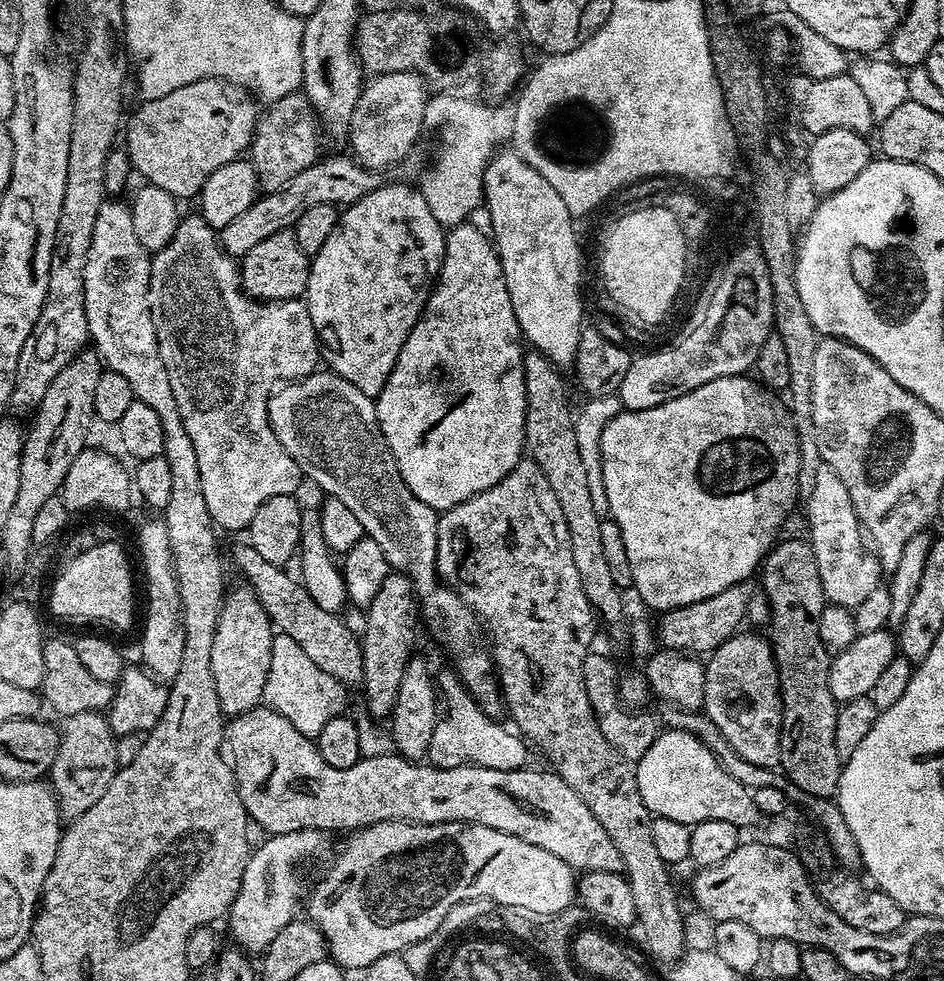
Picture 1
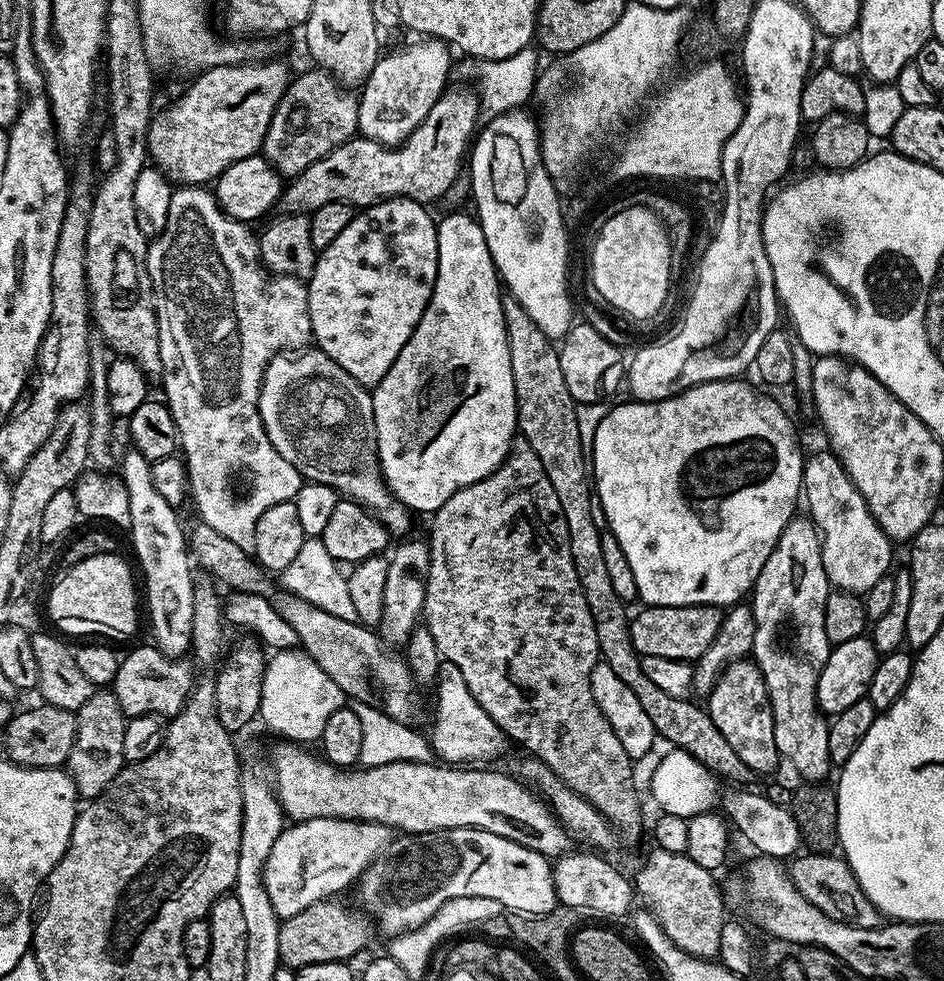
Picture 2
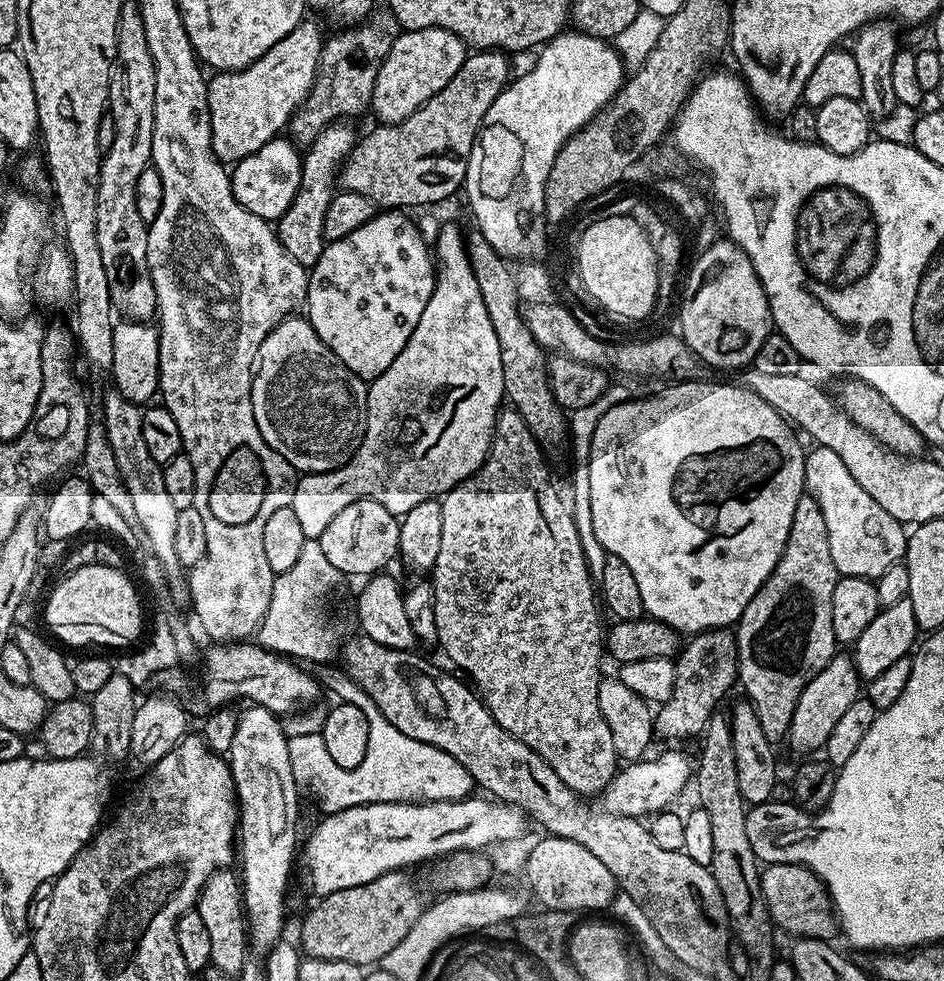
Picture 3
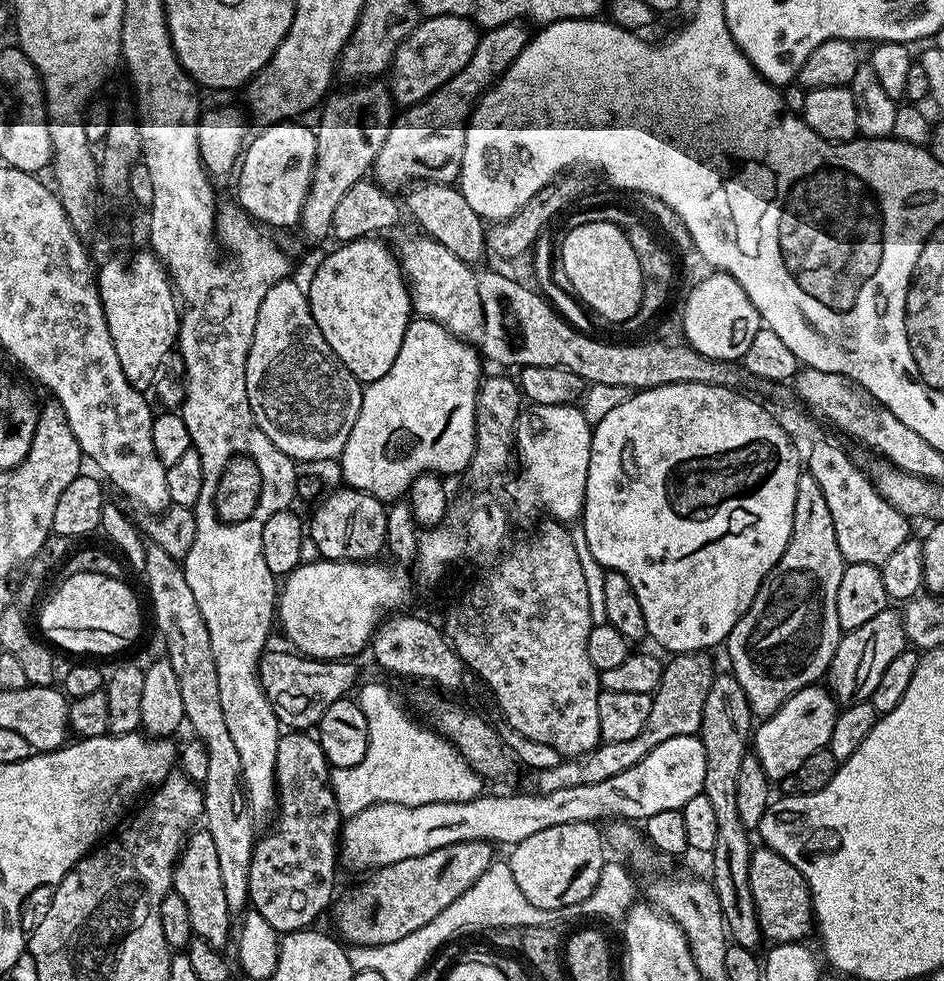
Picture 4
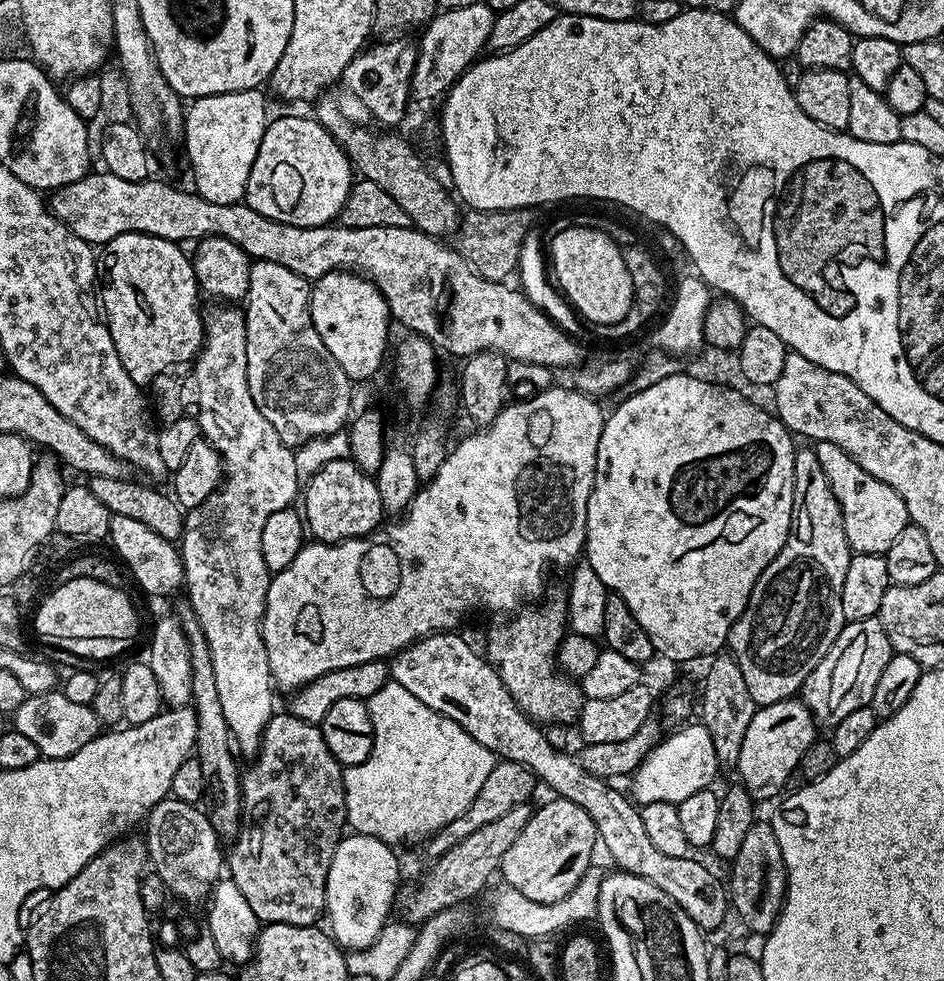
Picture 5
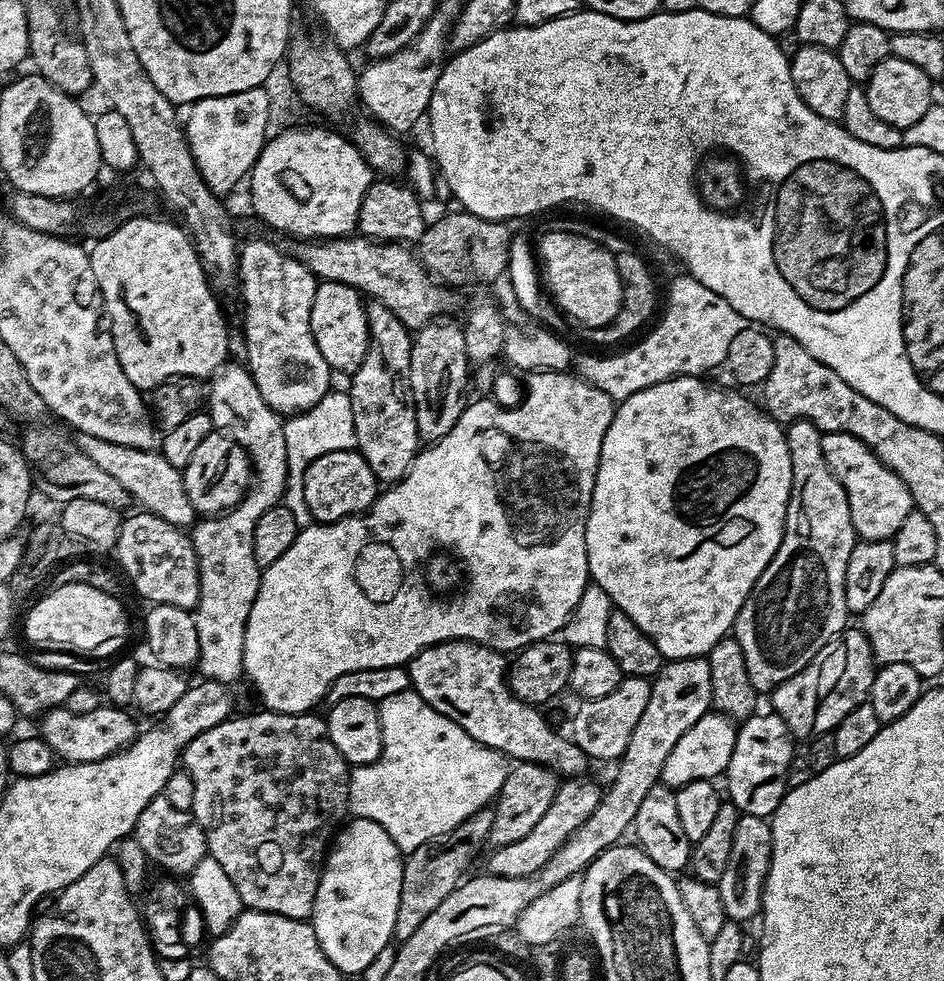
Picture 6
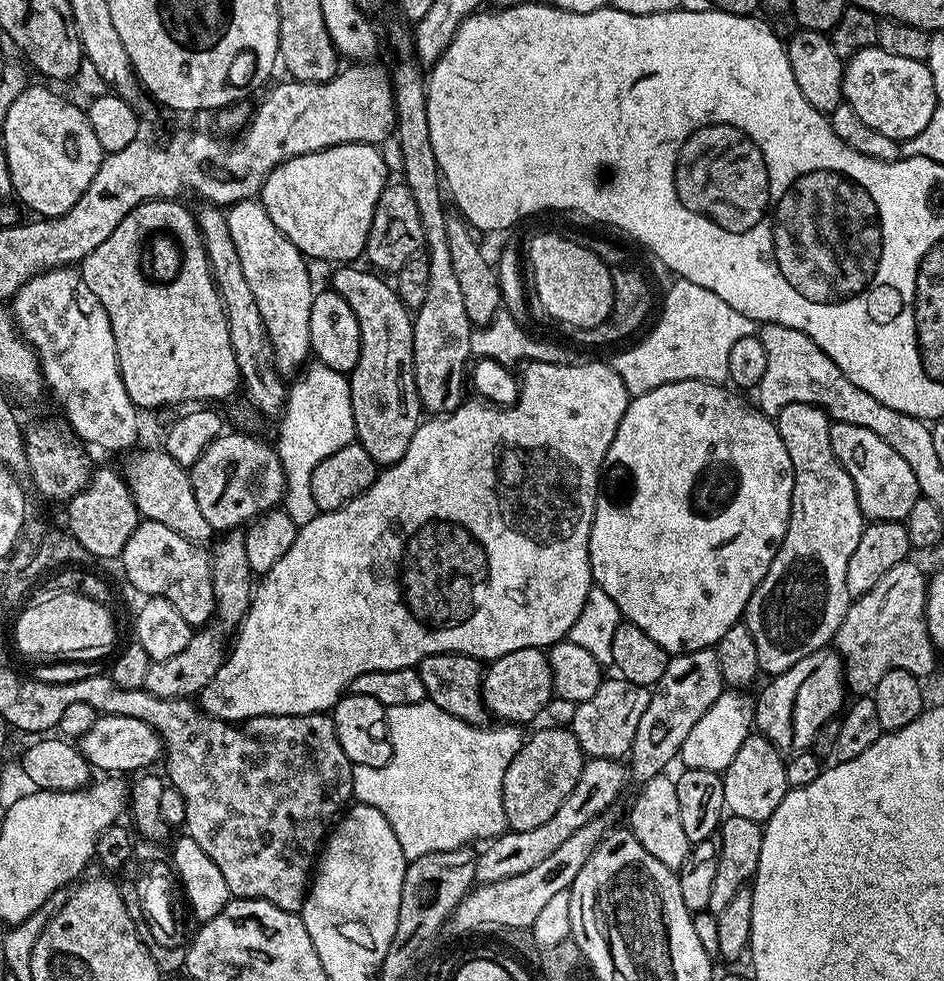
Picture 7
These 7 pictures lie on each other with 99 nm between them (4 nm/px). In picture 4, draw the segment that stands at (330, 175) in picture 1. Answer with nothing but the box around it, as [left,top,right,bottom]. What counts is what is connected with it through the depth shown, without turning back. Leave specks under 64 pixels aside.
[371,23,530,194]

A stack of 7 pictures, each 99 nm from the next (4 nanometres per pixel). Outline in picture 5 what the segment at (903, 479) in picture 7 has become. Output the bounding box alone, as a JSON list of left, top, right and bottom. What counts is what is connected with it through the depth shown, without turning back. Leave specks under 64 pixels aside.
[815,441,910,556]

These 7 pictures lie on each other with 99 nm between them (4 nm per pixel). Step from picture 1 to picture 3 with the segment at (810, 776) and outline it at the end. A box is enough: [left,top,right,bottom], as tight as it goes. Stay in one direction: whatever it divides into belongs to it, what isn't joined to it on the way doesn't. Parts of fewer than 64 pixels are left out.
[734,495,837,734]

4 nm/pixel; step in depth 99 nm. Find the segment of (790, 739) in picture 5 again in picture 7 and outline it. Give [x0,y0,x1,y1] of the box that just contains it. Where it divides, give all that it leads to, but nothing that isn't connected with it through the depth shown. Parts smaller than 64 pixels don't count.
[724,734,790,822]

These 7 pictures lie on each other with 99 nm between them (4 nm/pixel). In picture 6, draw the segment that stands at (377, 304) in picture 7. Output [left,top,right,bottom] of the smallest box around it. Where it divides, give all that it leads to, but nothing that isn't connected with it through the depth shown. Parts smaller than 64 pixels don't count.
[347,300,422,486]

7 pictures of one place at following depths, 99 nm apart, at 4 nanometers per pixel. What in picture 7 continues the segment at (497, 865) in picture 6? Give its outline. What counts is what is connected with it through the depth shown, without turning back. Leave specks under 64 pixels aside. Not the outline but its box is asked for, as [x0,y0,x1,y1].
[475,756,629,884]

